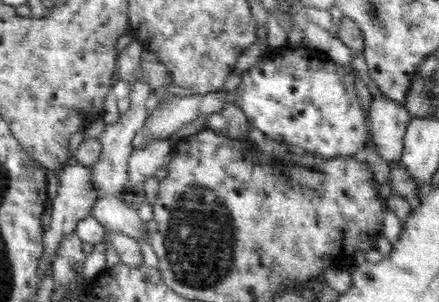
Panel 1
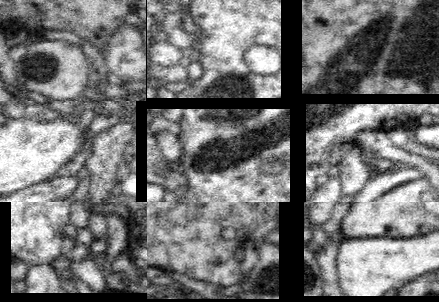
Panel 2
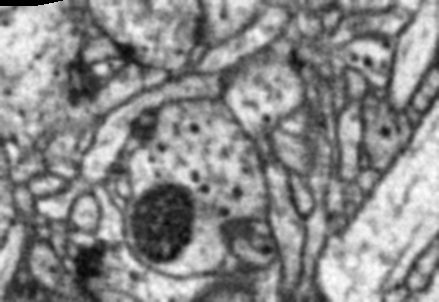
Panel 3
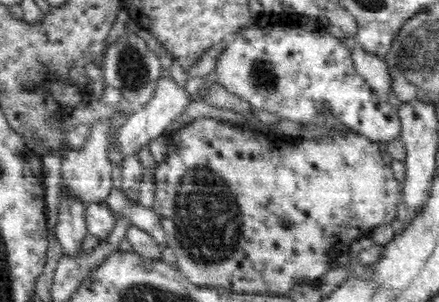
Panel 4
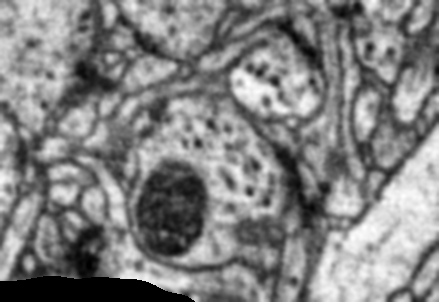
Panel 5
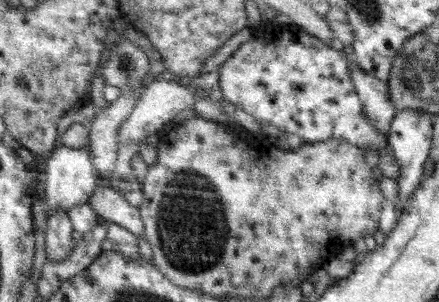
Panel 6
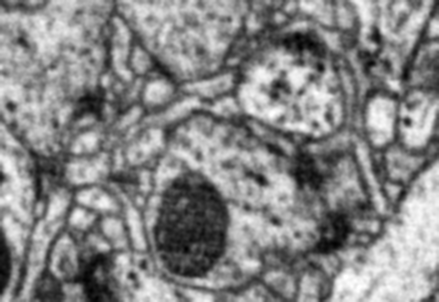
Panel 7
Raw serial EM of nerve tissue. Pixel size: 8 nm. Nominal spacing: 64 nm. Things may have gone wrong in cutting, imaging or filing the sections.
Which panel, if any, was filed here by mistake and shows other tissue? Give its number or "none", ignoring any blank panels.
2

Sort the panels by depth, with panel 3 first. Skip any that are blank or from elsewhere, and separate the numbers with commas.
3, 5, 7, 1, 6, 4

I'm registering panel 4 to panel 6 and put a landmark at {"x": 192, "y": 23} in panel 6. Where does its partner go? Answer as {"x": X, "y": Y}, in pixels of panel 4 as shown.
{"x": 194, "y": 19}

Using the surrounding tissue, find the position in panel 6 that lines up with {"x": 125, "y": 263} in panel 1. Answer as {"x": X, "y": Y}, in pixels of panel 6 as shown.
{"x": 117, "y": 250}

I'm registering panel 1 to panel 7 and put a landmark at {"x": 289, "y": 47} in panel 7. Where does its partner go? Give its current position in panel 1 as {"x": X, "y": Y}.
{"x": 300, "y": 62}

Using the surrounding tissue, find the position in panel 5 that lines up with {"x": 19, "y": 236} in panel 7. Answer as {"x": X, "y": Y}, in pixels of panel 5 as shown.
{"x": 1, "y": 209}

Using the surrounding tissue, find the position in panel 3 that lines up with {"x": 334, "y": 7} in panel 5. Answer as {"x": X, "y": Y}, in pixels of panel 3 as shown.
{"x": 317, "y": 8}

